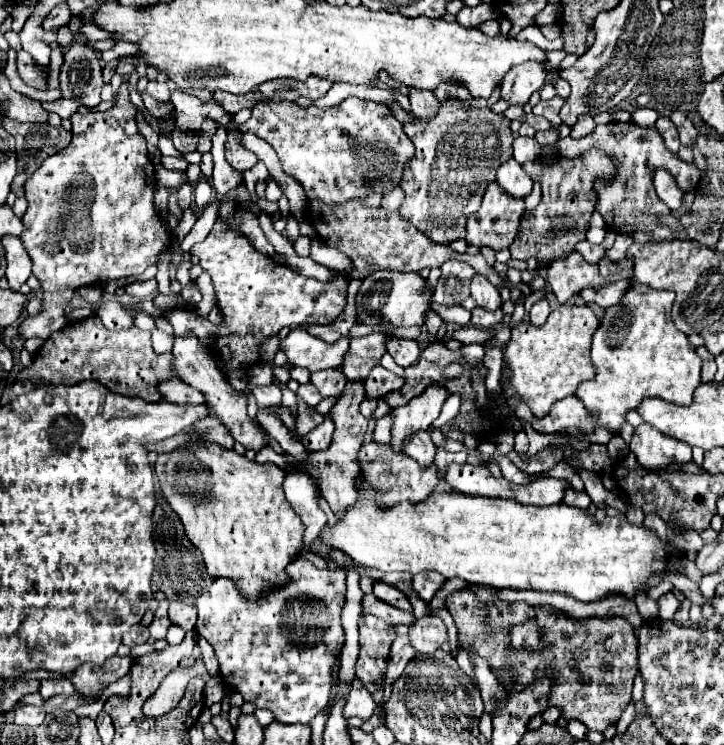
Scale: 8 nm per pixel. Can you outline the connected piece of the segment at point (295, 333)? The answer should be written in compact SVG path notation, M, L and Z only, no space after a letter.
M298 327L288 333L288 337L280 343L280 349L286 353L292 365L304 367L308 371L320 371L342 365L348 351L348 341L350 339L344 337L334 343L326 343L320 337L310 335L306 329Z

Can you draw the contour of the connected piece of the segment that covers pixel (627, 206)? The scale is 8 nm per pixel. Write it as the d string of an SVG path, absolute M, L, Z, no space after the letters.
M608 123L608 125L598 125L594 133L574 139L566 137L558 141L558 155L564 159L574 159L582 155L584 149L604 149L606 153L616 155L616 161L620 165L620 173L616 183L612 185L600 185L598 187L598 201L596 201L596 211L604 217L604 223L608 229L624 235L634 235L634 233L646 233L650 241L672 241L672 239L690 239L686 229L680 225L680 221L672 215L672 211L656 197L656 191L652 187L652 177L656 169L666 169L680 189L692 191L696 189L700 181L700 173L696 165L688 165L676 155L670 155L666 147L662 147L662 137L658 135L656 127L638 127L634 123Z

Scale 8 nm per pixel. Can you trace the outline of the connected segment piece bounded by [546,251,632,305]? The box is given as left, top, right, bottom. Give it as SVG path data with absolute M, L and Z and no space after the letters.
M574 251L574 255L570 255L566 259L554 261L546 273L546 283L562 305L586 287L598 287L602 283L610 283L616 279L632 279L630 269L602 279L598 273L598 265L586 263L584 257L576 251Z

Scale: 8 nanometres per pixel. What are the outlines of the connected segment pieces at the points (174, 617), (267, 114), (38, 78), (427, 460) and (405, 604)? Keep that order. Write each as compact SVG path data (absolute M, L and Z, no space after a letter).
M175 600L169 604L168 616L171 623L179 625L185 632L195 629L197 609L192 604Z
M346 97L340 105L334 105L334 107L328 107L328 109L320 109L320 107L300 109L300 107L294 105L292 101L266 101L266 99L262 99L262 101L252 109L252 117L240 127L240 131L254 131L258 137L262 137L264 141L268 141L268 143L274 147L274 151L278 153L278 159L280 159L280 163L282 163L284 173L288 173L290 177L294 177L294 179L304 187L306 197L308 197L308 199L322 199L322 201L328 203L328 205L346 203L348 199L364 199L364 197L374 195L374 193L378 193L378 195L390 193L394 187L400 187L402 175L404 175L404 169L406 169L406 163L414 157L414 145L412 145L412 141L406 137L404 125L394 119L390 107L388 107L388 105L382 105L382 103L374 103L374 101L364 101L364 99L358 99L358 97Z
M18 51L16 53L16 65L18 65L18 75L22 77L22 81L30 87L36 87L36 89L46 89L46 79L48 79L48 73L44 71L38 71L32 57L26 53L26 51Z
M424 431L424 435L414 435L414 439L410 439L410 443L406 443L406 453L416 459L420 465L432 465L434 457L436 457L436 445L432 443L430 435Z
M376 581L376 583L374 583L374 595L376 595L378 599L382 599L384 603L392 605L392 607L408 609L408 611L412 609L408 597L406 597L400 589L396 589L396 587L392 587L392 585L386 585L386 583L382 583L382 581Z

